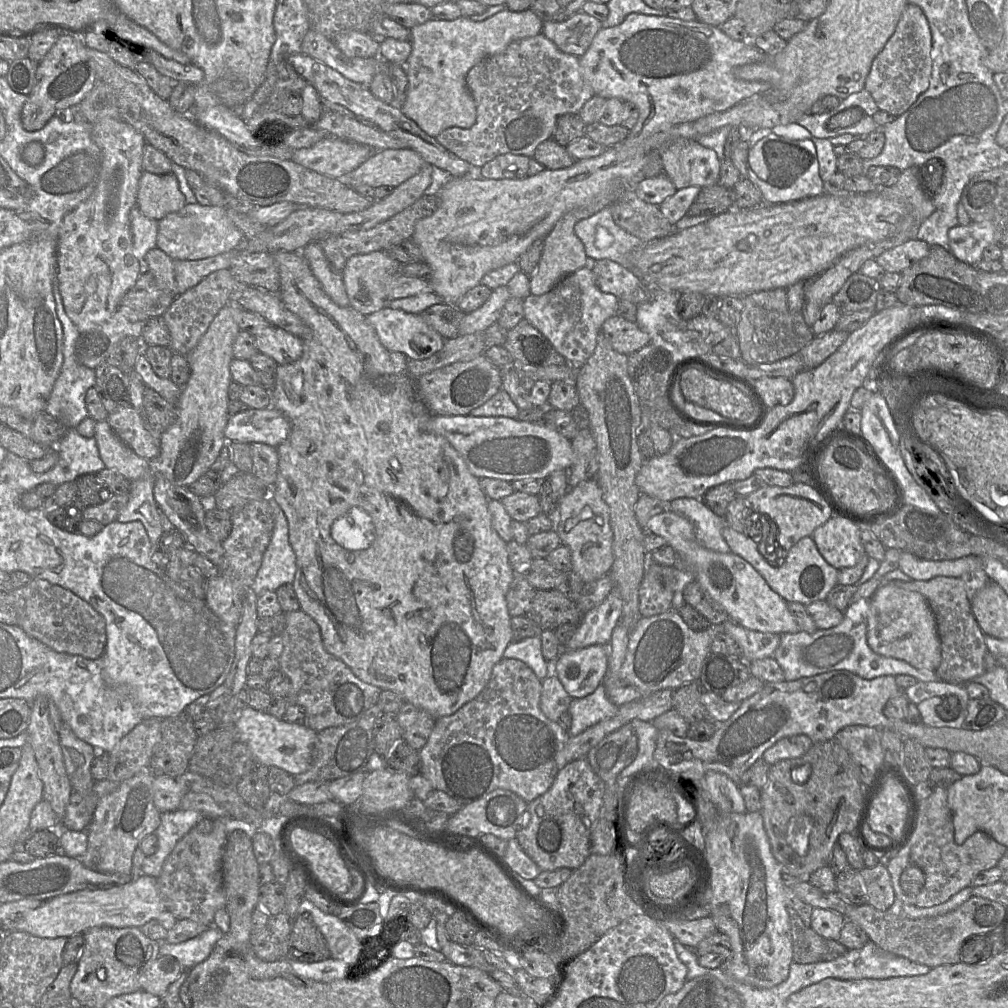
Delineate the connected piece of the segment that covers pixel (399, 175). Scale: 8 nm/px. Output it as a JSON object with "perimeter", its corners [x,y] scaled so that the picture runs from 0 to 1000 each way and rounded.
{"perimeter":[[[407,148],[371,150],[355,167],[333,179],[350,188],[356,184],[392,187],[413,174],[422,163],[420,157]]]}

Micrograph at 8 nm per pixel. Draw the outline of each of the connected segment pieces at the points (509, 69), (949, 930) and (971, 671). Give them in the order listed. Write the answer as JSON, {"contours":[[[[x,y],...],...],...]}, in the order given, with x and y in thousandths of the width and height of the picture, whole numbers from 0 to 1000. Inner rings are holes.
{"contours":[[[[538,33],[510,41],[497,53],[473,63],[462,74],[462,85],[472,103],[471,123],[466,127],[443,127],[432,138],[444,150],[465,162],[469,168],[475,168],[499,153],[528,156],[537,141],[549,137],[556,115],[573,113],[579,103],[590,94],[588,87],[577,75],[574,58],[556,51]]],[[[963,889],[950,901],[933,909],[904,912],[882,904],[873,904],[862,897],[842,898],[838,911],[853,919],[874,942],[898,949],[923,960],[953,954],[953,939],[966,928],[980,928],[992,915],[997,899],[978,891]]],[[[930,571],[922,575],[885,576],[882,578],[899,585],[912,587],[921,596],[929,613],[934,636],[934,658],[928,667],[935,676],[959,679],[963,677],[964,673],[972,671],[978,666],[976,654],[980,643],[977,629],[964,607],[963,597],[953,572]]]]}

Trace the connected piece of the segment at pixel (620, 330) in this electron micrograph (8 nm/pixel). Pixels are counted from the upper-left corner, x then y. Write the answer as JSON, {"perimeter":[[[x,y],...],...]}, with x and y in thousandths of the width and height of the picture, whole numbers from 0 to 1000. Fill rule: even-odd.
{"perimeter":[[[612,313],[598,320],[597,329],[610,348],[622,353],[645,340],[645,333],[631,319]]]}

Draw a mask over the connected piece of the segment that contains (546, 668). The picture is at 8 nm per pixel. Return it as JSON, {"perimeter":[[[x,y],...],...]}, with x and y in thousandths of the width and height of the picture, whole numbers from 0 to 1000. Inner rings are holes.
{"perimeter":[[[536,630],[523,632],[514,637],[507,636],[499,648],[499,653],[517,655],[536,675],[548,668],[548,658],[541,655],[537,646]]]}

